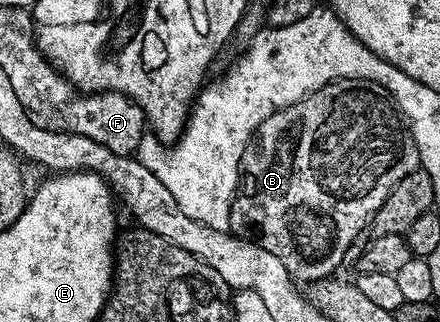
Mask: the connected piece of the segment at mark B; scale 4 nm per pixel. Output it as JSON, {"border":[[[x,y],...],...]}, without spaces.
{"border":[[[342,78],[339,82],[329,82],[324,88],[299,97],[296,104],[286,106],[283,110],[277,110],[275,114],[268,116],[268,120],[264,120],[264,124],[260,124],[258,133],[254,135],[253,142],[247,146],[242,157],[238,193],[234,196],[230,213],[230,230],[235,235],[245,236],[247,239],[257,242],[259,246],[263,246],[268,252],[272,252],[272,256],[278,257],[280,264],[284,264],[284,268],[288,268],[291,279],[297,280],[299,283],[315,284],[322,279],[329,279],[335,273],[333,270],[346,262],[348,248],[356,240],[358,233],[366,229],[366,225],[370,223],[372,216],[380,208],[380,204],[384,204],[384,200],[388,200],[388,192],[392,192],[394,185],[400,180],[404,180],[404,176],[408,176],[408,172],[416,169],[419,169],[418,153],[416,144],[410,135],[410,127],[406,125],[402,115],[398,112],[394,99],[386,93],[386,90],[368,80]]]}

